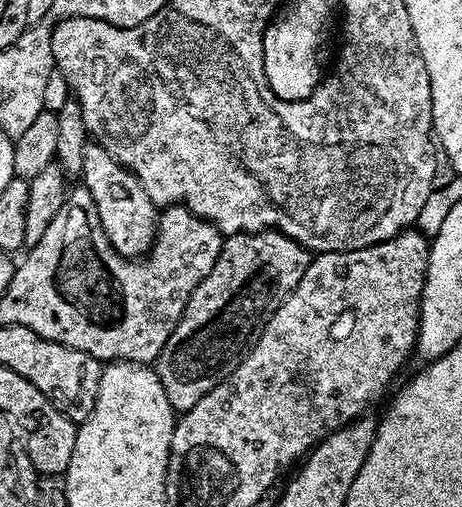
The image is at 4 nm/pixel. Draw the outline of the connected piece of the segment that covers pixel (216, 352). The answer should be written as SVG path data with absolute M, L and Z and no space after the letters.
M265 229L262 233L232 233L224 240L221 251L217 255L217 263L199 286L191 292L189 303L159 357L153 363L155 374L161 379L161 387L165 387L165 395L171 408L186 411L193 407L213 391L239 364L247 358L249 351L257 343L261 331L269 323L269 319L285 303L285 299L301 283L301 275L309 268L313 260L311 250L301 247L293 239L275 229Z

